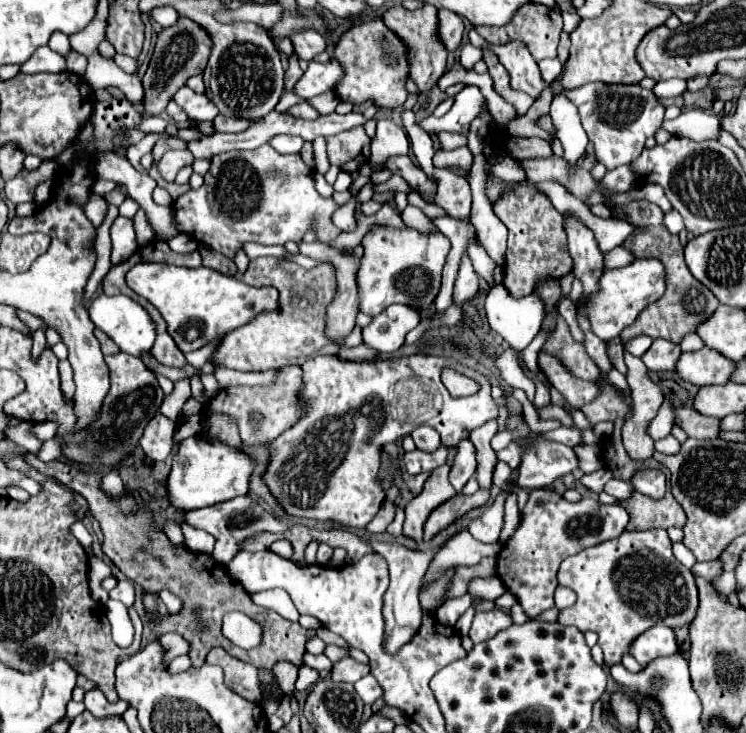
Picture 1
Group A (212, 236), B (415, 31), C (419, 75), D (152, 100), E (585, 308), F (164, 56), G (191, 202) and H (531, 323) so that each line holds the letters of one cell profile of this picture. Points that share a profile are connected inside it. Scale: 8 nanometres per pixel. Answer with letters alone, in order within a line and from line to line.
A G
B C
D F
E
H

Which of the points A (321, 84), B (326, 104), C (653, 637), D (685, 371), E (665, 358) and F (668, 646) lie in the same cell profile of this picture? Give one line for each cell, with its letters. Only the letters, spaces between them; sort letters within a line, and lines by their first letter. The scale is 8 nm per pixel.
A
B
C F
D
E

